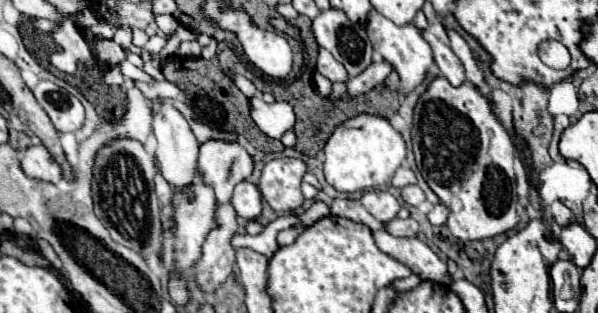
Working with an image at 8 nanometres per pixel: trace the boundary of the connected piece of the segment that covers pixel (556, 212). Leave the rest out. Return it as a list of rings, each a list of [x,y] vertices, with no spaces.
[[[555,201],[555,203],[551,205],[551,209],[553,209],[553,219],[555,219],[555,223],[557,223],[559,227],[567,225],[569,221],[573,221],[573,219],[571,219],[571,217],[573,217],[571,209],[565,207],[561,201]]]

